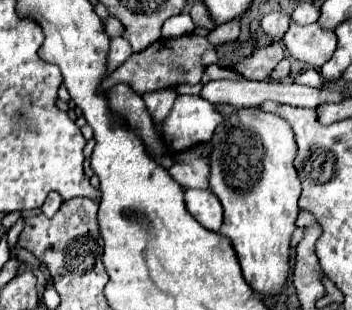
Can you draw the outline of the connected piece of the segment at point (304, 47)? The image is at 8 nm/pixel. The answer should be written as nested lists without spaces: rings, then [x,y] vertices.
[[[290,23],[290,29],[286,31],[282,41],[290,55],[312,67],[322,67],[336,51],[334,31],[324,31],[316,23],[312,25]]]

